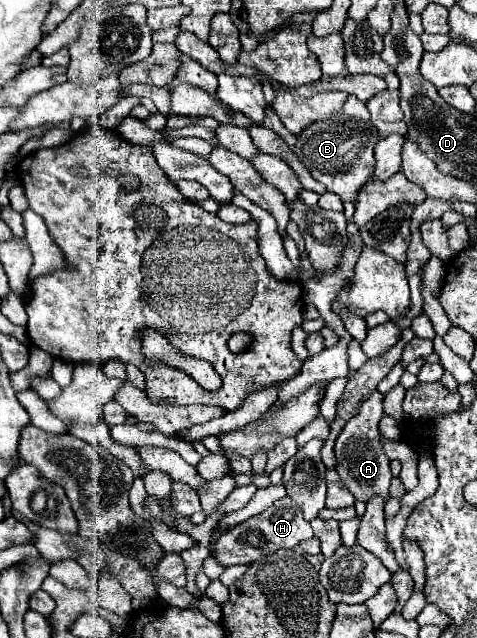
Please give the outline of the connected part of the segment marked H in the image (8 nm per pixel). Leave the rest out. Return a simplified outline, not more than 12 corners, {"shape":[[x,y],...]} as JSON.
{"shape":[[290,497],[214,543],[220,565],[248,565],[312,537]]}

